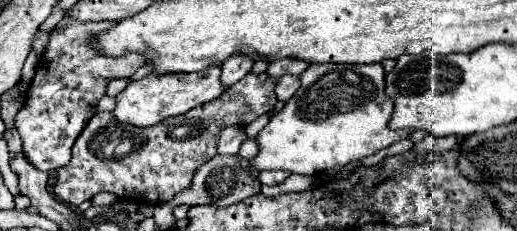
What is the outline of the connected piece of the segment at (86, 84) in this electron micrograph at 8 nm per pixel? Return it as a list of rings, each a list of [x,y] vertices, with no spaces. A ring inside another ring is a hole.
[[[66,20],[66,28],[58,28],[58,32],[50,36],[50,44],[40,56],[34,80],[30,82],[30,96],[26,98],[32,102],[28,110],[24,106],[16,114],[16,128],[22,136],[22,150],[26,158],[42,172],[58,170],[70,162],[74,140],[80,136],[86,120],[94,116],[98,100],[106,94],[108,82],[128,78],[142,66],[142,56],[134,56],[134,52],[126,52],[126,56],[120,56],[118,60],[110,60],[110,56],[98,56],[98,52],[94,52],[90,40],[98,36],[98,32],[106,32],[110,24],[118,22],[102,20],[82,24],[82,20]],[[86,100],[92,100],[92,110]]]

